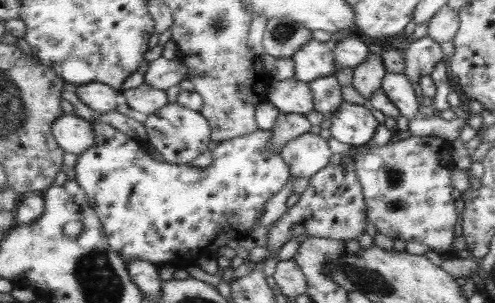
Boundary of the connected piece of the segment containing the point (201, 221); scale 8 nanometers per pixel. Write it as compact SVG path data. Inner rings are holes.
M93 123L98 145L79 156L75 168L77 180L86 190L92 206L99 211L113 249L127 263L145 259L158 267L171 265L171 261L183 261L190 266L211 264L220 249L229 245L229 241L247 237L255 231L257 225L263 223L267 203L294 178L289 163L278 151L270 149L270 142L275 138L273 129L261 129L220 143L220 148L214 153L214 163L208 169L202 169L187 164L157 161L145 145L129 138L120 130L105 123Z

